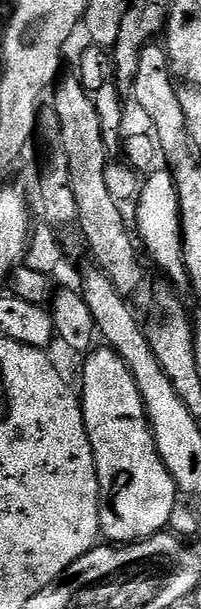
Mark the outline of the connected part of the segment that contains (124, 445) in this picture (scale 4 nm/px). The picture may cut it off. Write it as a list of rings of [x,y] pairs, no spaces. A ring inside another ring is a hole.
[[[98,346],[85,353],[82,364],[82,417],[88,430],[88,442],[96,462],[98,475],[98,530],[106,536],[111,545],[136,544],[139,540],[148,540],[157,536],[169,525],[172,510],[180,503],[180,493],[174,479],[164,466],[156,450],[154,432],[150,429],[150,420],[146,417],[146,407],[136,390],[136,382],[128,366],[109,346]]]

